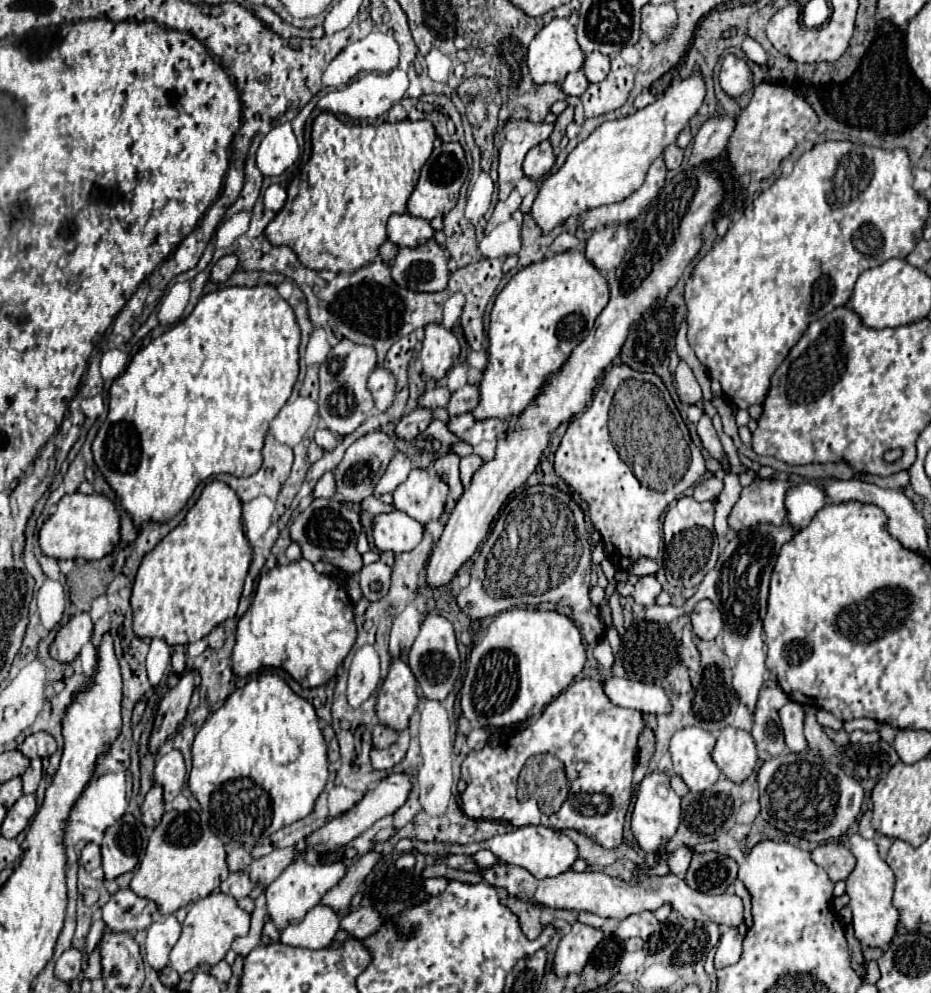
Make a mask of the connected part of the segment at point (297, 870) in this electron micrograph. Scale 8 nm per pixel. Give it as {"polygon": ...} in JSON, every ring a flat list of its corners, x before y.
{"polygon":[[303,859,293,861,265,891,271,921,279,929,285,929,291,923,299,923,307,915,307,911,319,905,323,895,331,891,345,877,345,873,347,869,342,862,329,863,329,865,309,865]]}

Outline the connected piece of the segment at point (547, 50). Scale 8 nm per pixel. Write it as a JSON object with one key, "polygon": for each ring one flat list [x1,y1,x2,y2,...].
{"polygon":[[553,19,529,43,527,67,535,83,561,83,567,73,579,71,585,63,585,53,577,43,575,27,567,19]]}

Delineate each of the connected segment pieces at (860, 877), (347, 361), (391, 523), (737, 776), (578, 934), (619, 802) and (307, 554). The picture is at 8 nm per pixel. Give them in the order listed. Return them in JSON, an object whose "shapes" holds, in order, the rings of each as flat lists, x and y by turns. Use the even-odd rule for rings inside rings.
{"shapes":[[[855,833,847,839,847,845,849,845,851,853,857,857,857,865,847,879,847,895,851,897,849,907,852,911,851,924,855,937,865,947,887,949,891,939,897,933,897,927,899,927,899,913,891,903,893,887,895,887,895,875,893,875,891,867,879,857,875,841,863,839,859,833]],[[343,339,337,343,337,347,331,349,329,357,319,367,319,417,321,423,333,431,335,435,349,435,353,433,373,411,375,403,367,389,367,379,377,367,377,353,369,345,357,345,349,339]],[[401,511,373,517,373,541,379,551,403,553,415,549,423,539,423,525]],[[725,727,717,737,713,761,719,765,729,781,743,783,755,771,759,761,751,733,735,727]],[[573,923,571,931,565,933,559,941,559,947,553,957,553,973,557,977,567,977,571,973,581,973,591,951,603,939,601,929,593,929,583,923]],[[575,681,527,729,499,739,499,743,487,743,483,749,471,751,465,757,461,777,467,781,467,789,461,795,461,807,473,819,507,821,513,827,541,823,557,831,575,829,603,849,615,849,623,841,623,823,637,763,637,739,643,729,643,713,613,705,605,697,599,681],[537,753,551,753,561,759,565,775,571,781,567,801,549,817,537,813,533,805,517,801,517,775,525,761]],[[313,499,309,509,297,515,297,519,291,525,291,539,297,541,303,549,303,559,317,563,317,561,329,561,333,567,357,575,363,567,363,559,357,551,357,535,363,531,359,513,349,509,347,505,341,505,337,499]]]}

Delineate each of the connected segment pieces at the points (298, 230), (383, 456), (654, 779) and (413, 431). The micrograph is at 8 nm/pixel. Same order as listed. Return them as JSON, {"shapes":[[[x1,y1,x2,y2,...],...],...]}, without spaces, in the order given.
{"shapes":[[[321,113,311,131,311,159,291,181,287,203,267,225,265,237,273,245,291,247,301,263,313,271,329,269,335,273,355,273,357,269,373,263,379,255,379,247,387,241,387,219,393,213,407,213,407,199,417,185,421,167,433,151,435,137,431,121,405,119,383,125,347,125,333,113]],[[373,431,363,435,361,439,357,439,347,451,343,461,339,463,339,467,335,469,335,481,337,481,337,495,341,497,341,501,349,501,349,503,361,503,363,499,367,499,369,495,375,493,375,485,379,483,379,479,385,475,387,465,391,463,391,459,395,457,395,443,393,439,383,433,383,431]],[[651,771,645,775,645,779,639,785,637,791,637,801,631,817,631,831,637,839,637,845,643,851,659,851,669,837,677,831,681,821,681,797,671,789,671,779,663,771]],[[417,407,413,413,405,415,405,417,399,421,395,433,397,433,397,437,411,441,411,439,415,439,419,433,423,433,433,421,435,421,435,419,433,419,433,411,431,411,431,409]]]}

